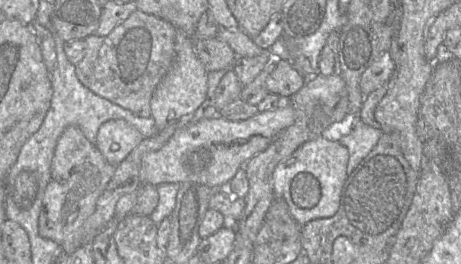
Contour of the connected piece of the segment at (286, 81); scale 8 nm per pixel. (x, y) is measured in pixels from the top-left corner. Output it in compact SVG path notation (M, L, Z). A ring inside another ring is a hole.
M277 59L266 85L269 93L289 98L305 85L305 78L290 61Z

